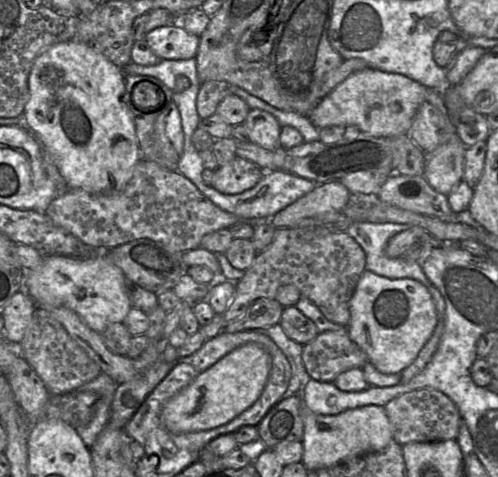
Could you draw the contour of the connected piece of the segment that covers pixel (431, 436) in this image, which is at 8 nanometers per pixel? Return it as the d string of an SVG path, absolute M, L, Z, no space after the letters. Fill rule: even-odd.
M434 389L406 392L384 406L393 440L400 445L413 442L439 442L456 440L462 423L461 415L453 401Z

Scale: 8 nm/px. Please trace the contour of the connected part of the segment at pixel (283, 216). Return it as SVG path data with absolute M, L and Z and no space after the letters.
M334 180L316 187L270 218L277 228L297 227L300 221L324 214L342 213L349 200L349 190Z

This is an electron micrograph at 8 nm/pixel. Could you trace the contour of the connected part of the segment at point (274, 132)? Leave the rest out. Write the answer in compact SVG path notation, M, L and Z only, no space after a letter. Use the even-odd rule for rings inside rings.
M250 108L243 123L250 142L265 149L276 149L279 146L281 125L269 112Z

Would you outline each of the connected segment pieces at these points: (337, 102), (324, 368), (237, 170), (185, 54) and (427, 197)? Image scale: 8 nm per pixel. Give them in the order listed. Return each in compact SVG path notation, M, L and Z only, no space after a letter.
M372 67L357 71L338 84L310 112L309 120L318 129L343 125L356 127L374 137L408 135L414 116L428 88L399 73Z
M347 328L325 331L309 343L303 345L302 361L311 379L333 383L342 373L359 368L368 363L368 357L354 343Z
M236 156L216 168L211 186L223 194L239 194L254 187L264 173L257 164Z
M180 23L149 31L145 41L160 60L196 58L200 37L189 33Z
M392 173L377 198L405 210L454 222L455 213L449 206L447 195L434 190L423 176Z

